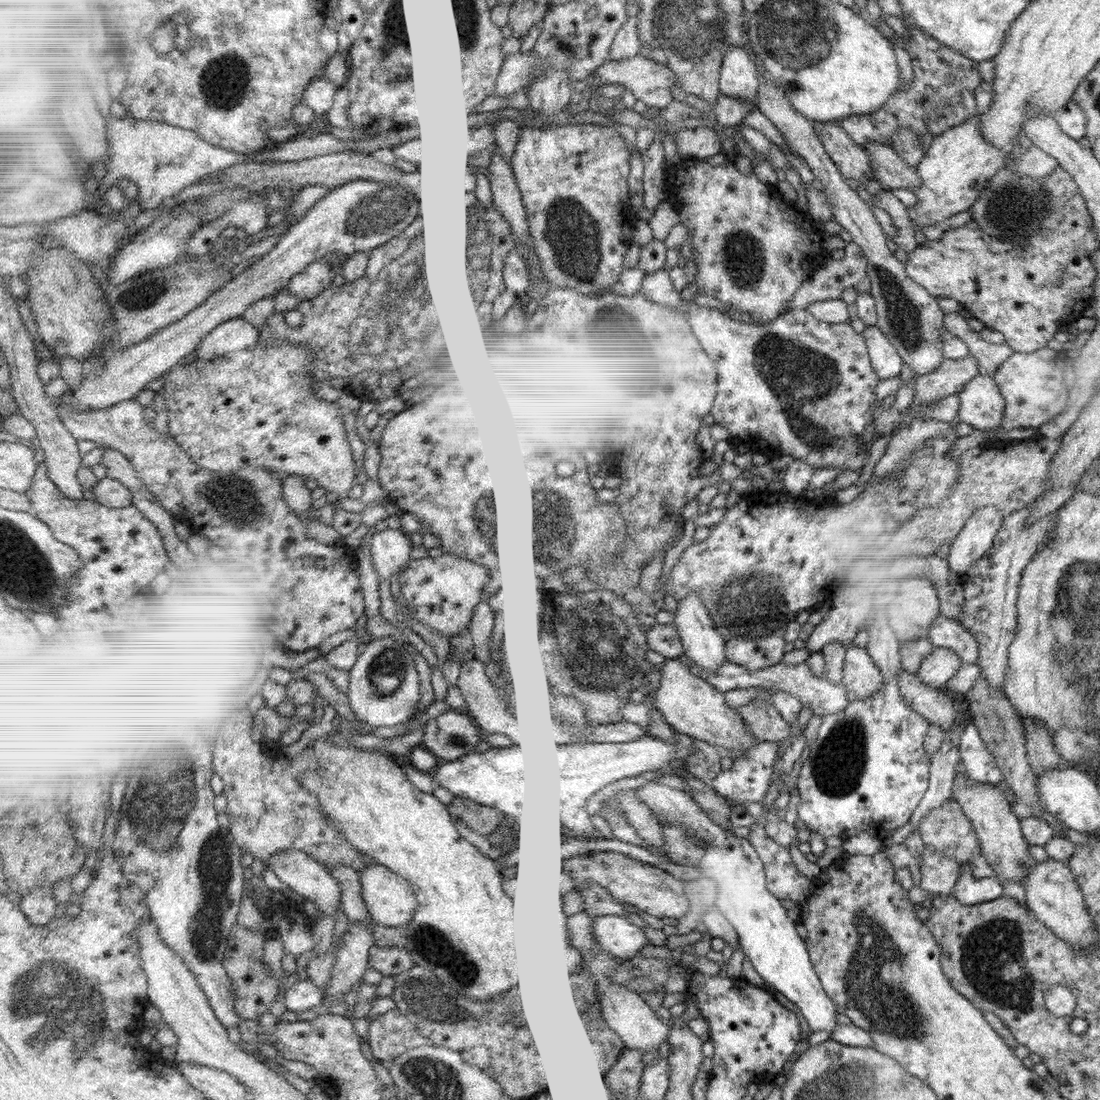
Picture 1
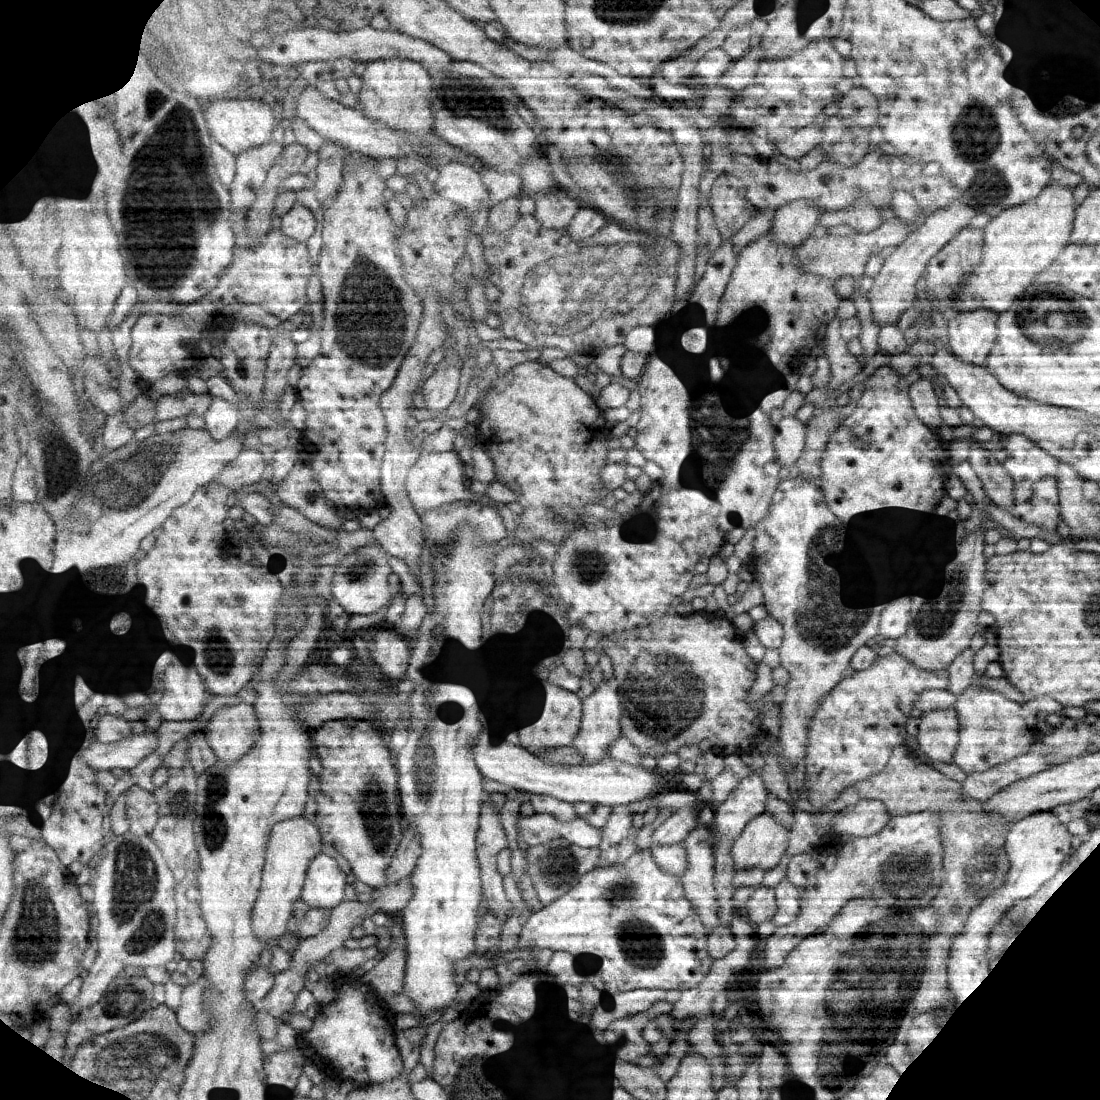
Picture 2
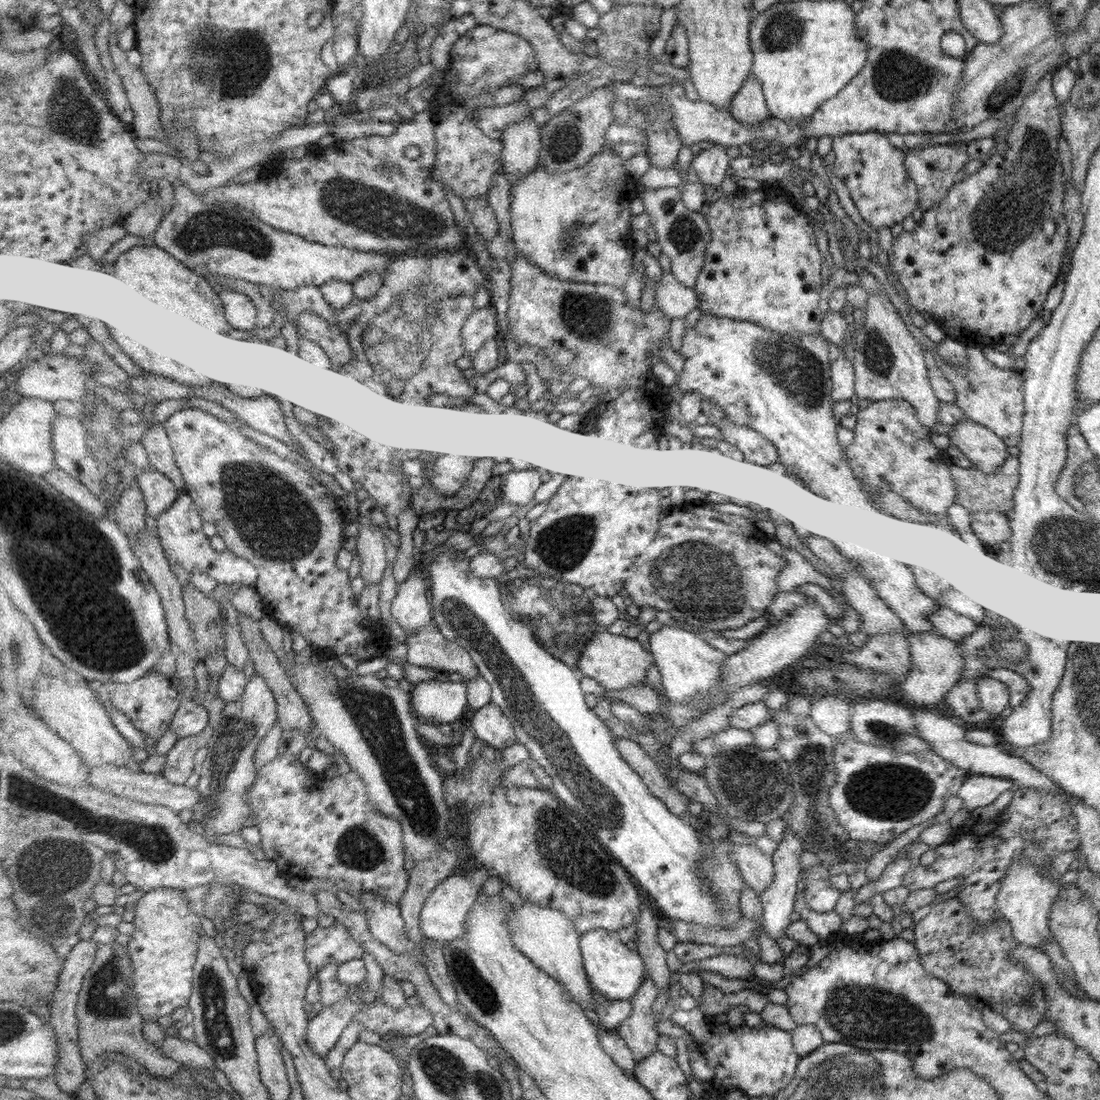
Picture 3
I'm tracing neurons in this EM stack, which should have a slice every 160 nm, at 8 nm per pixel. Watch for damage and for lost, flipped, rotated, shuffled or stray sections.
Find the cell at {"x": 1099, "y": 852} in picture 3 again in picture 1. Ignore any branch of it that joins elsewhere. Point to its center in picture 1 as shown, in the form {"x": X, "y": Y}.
{"x": 1042, "y": 758}

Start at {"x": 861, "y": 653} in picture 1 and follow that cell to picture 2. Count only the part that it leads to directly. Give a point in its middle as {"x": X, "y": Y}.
{"x": 697, "y": 878}

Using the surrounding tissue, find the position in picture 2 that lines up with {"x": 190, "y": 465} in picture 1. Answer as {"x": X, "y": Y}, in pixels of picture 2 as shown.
{"x": 368, "y": 255}

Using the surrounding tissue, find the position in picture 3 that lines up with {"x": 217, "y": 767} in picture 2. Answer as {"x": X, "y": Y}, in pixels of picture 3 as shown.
{"x": 440, "y": 938}

